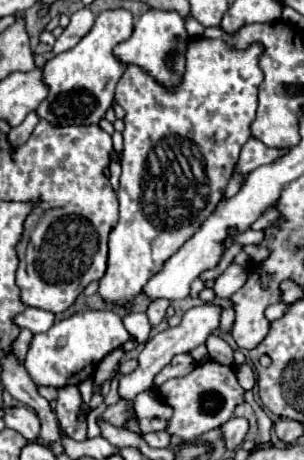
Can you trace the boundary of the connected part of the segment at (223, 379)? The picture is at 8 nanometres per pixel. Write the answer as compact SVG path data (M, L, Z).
M212 359L206 363L198 363L186 377L168 379L164 385L158 387L158 395L166 405L174 409L166 431L170 435L178 435L182 441L192 441L202 433L220 427L234 415L236 405L244 403L244 391L238 385L234 367L216 363Z

